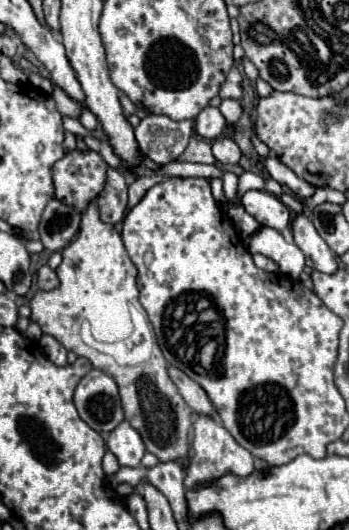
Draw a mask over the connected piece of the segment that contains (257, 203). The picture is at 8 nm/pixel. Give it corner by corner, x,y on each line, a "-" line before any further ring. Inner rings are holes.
249,190
241,198
245,210
261,224
275,228
277,232
283,232
291,224
289,208
273,194
261,192
261,190

